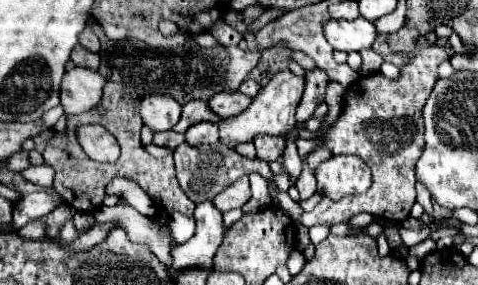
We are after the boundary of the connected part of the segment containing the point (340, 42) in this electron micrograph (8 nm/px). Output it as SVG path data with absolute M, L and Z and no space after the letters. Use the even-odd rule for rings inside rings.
M363 16L353 22L329 20L325 24L325 38L335 50L351 52L351 50L371 48L377 38L377 30L375 30L375 24Z

